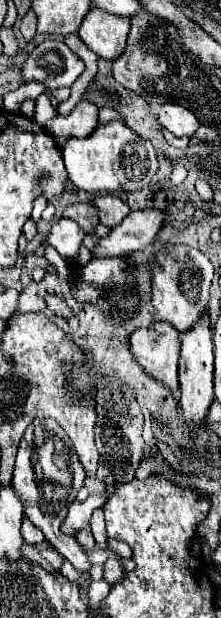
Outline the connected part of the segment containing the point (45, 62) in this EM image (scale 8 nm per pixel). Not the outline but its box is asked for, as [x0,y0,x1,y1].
[21,38,85,90]

